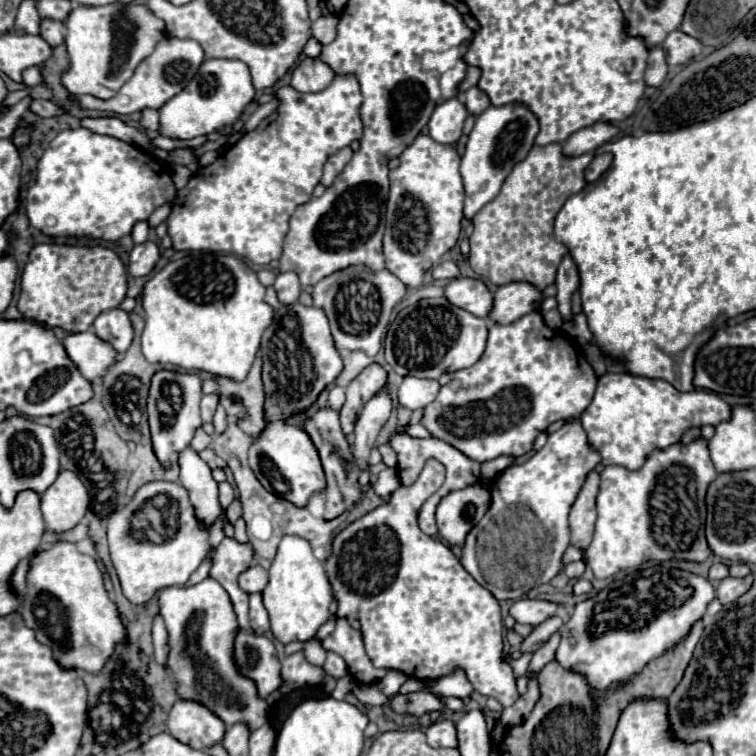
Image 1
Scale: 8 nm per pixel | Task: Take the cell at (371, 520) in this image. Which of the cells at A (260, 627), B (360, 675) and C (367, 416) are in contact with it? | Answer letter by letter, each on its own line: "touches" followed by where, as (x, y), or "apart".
A: apart
B: touches (368, 655)
C: apart

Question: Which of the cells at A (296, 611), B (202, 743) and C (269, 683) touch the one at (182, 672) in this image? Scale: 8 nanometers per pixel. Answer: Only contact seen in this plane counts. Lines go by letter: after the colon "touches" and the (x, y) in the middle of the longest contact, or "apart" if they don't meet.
A: apart
B: touches (206, 708)
C: touches (244, 673)

